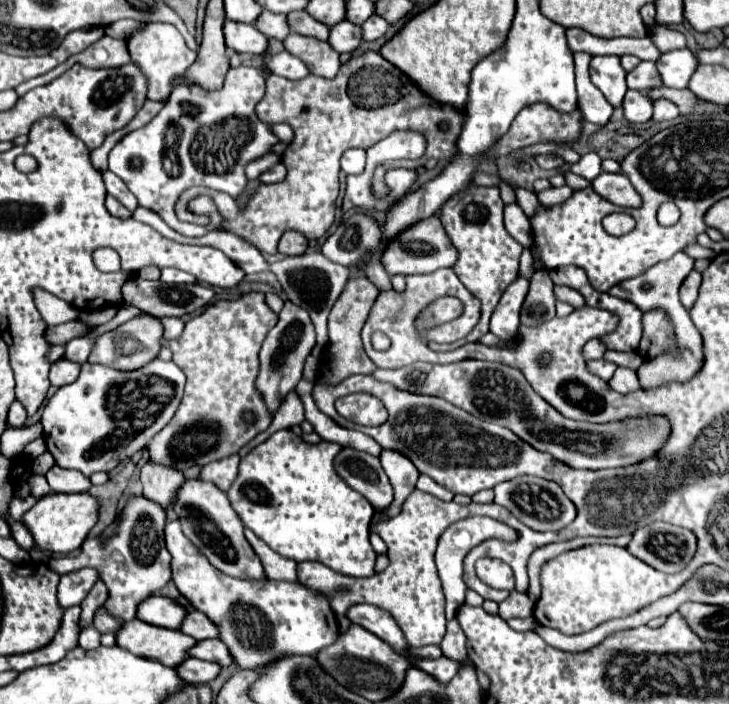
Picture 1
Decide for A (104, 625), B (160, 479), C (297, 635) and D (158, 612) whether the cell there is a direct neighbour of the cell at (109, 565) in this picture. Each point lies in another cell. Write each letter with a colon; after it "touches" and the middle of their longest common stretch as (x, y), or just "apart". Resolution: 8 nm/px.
A: touches (112, 614)
B: touches (155, 502)
C: touches (167, 549)
D: touches (141, 601)

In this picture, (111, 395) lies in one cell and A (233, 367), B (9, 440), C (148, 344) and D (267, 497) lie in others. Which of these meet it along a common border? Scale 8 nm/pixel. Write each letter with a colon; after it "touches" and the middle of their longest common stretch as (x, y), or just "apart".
A: touches (179, 403)
B: touches (42, 428)
C: touches (120, 369)
D: apart

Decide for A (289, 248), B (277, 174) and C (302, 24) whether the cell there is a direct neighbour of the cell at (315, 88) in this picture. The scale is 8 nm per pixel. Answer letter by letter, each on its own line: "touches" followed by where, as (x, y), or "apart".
A: touches (287, 231)
B: touches (279, 181)
C: apart

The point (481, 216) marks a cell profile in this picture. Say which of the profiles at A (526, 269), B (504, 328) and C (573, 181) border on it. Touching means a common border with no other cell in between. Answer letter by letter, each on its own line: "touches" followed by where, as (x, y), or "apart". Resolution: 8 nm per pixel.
A: touches (519, 262)
B: touches (498, 303)
C: apart

